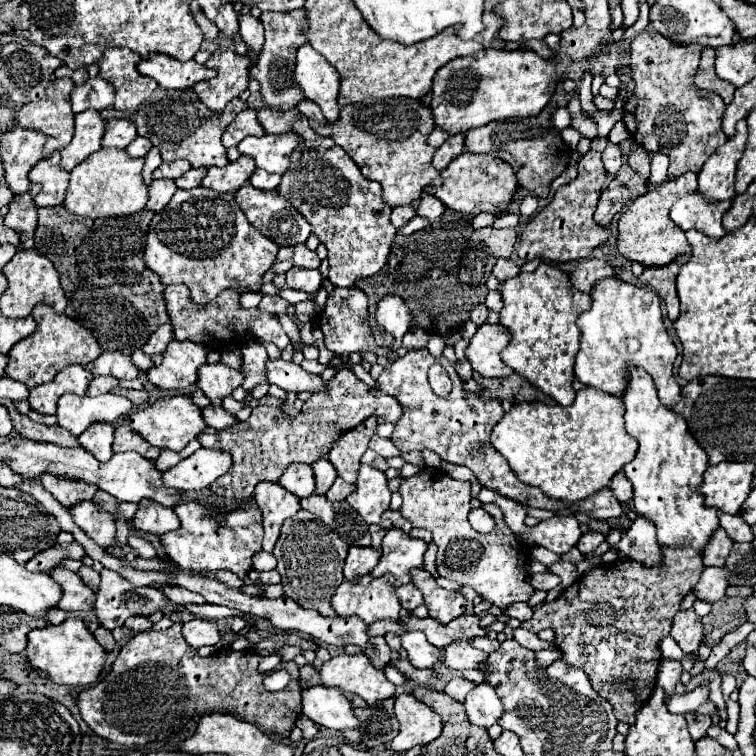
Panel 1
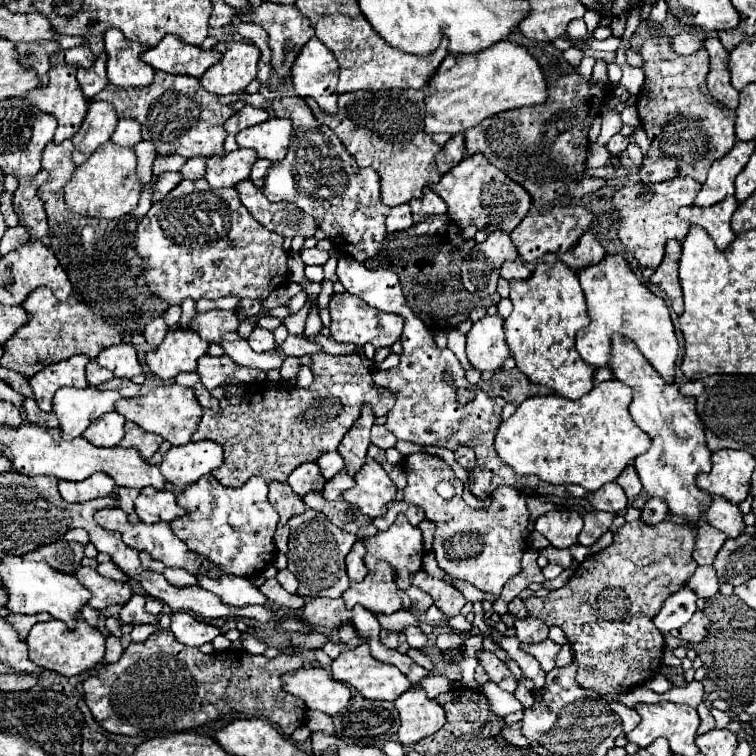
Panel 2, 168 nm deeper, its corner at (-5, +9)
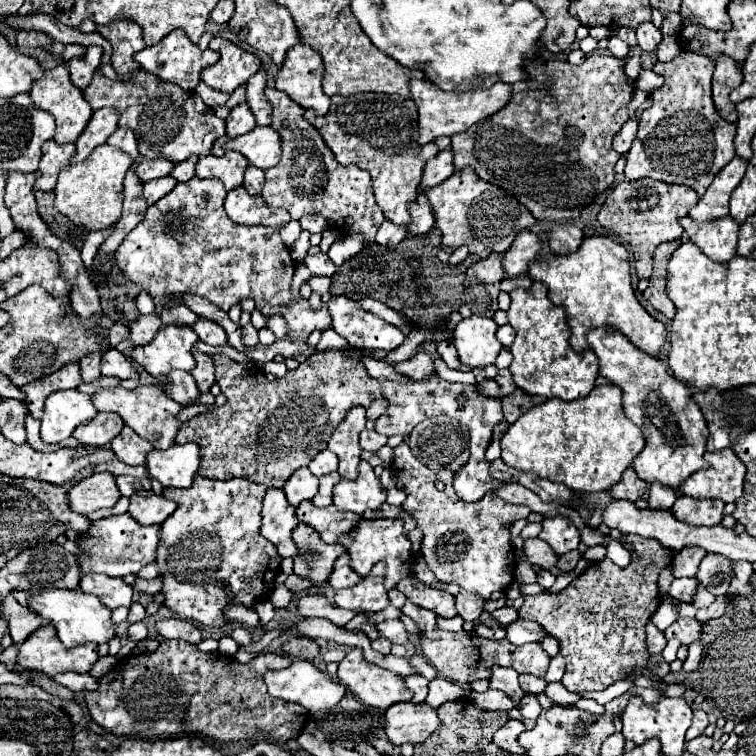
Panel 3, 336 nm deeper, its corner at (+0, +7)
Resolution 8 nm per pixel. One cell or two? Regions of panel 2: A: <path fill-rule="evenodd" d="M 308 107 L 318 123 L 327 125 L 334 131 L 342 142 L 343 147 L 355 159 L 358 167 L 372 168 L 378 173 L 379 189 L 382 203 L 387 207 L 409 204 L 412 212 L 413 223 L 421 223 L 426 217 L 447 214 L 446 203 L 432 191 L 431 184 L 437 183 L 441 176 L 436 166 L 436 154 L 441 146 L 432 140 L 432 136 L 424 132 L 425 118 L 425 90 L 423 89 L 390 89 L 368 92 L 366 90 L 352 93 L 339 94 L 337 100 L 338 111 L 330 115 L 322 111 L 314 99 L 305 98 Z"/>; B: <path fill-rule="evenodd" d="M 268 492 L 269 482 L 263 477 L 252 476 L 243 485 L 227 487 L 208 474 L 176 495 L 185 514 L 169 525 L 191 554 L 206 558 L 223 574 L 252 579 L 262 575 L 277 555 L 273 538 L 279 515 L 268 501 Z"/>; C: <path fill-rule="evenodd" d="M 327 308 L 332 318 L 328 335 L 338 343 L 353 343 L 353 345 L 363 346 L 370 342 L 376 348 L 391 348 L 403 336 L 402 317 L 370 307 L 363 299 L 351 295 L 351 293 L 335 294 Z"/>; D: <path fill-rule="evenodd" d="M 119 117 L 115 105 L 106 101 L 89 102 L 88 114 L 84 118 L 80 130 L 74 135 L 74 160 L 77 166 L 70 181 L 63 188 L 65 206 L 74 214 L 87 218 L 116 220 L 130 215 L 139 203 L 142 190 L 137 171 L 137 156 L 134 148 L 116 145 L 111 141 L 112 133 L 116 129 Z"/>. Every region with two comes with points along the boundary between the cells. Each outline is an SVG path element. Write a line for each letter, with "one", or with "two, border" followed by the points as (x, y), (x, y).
A: two, border (429, 187), (427, 186), (419, 197), (413, 198), (409, 203)
B: one
C: one
D: two, border (110, 141), (104, 142), (86, 160), (76, 165)

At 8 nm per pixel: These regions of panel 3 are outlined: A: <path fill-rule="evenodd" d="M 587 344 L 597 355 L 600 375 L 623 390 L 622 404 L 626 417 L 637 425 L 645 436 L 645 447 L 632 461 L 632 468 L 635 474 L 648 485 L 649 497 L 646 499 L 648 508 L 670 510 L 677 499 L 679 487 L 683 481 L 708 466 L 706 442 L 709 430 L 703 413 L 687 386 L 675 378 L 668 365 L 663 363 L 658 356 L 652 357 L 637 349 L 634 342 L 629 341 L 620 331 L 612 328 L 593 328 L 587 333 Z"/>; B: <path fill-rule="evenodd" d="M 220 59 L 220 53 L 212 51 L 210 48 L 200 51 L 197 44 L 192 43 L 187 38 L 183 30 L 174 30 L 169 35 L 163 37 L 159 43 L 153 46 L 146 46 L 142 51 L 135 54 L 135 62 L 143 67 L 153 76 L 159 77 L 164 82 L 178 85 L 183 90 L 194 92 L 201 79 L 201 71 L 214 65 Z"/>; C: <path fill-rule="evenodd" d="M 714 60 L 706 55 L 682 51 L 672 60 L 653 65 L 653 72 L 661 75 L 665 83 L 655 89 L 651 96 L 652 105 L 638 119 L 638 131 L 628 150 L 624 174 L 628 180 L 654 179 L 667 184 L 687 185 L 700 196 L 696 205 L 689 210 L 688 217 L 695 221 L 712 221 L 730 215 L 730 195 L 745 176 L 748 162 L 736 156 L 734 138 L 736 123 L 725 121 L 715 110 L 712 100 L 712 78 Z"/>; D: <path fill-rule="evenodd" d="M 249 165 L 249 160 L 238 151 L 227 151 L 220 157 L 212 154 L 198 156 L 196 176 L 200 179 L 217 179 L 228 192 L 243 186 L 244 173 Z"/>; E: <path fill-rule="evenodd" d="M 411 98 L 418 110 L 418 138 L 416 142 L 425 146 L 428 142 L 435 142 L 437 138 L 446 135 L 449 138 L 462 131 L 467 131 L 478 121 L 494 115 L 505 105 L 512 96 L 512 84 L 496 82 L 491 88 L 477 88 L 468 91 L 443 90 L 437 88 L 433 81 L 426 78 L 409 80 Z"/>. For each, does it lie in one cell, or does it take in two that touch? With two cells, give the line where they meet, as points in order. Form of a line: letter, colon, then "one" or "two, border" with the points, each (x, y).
A: two, border (648, 486), (654, 481), (658, 481), (678, 491)
B: one
C: two, border (736, 156), (712, 178), (700, 196)
D: one
E: one

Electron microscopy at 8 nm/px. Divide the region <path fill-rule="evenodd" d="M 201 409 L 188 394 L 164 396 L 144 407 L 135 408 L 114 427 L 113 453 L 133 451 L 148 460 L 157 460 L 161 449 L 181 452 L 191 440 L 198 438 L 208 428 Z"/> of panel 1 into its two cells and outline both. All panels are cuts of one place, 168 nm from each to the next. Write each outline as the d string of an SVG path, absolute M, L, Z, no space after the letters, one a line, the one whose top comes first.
M177 393L173 396L159 398L156 402L144 405L144 407L133 409L123 418L122 422L131 426L151 446L179 453L191 440L197 439L201 432L208 428L203 420L201 409L193 402L191 396Z
M122 421L119 424L115 424L112 450L113 453L137 452L143 458L153 461L157 460L159 454L161 454L160 448L148 444L145 438Z

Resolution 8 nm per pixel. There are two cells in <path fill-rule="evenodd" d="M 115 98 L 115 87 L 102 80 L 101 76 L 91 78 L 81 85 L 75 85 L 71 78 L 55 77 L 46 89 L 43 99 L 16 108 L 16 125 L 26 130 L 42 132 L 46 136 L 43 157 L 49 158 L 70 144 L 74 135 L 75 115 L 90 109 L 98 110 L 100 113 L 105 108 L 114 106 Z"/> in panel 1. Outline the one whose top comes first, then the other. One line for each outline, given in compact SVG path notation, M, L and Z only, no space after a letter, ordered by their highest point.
M97 76L87 80L85 84L73 87L70 96L72 112L77 115L79 112L95 109L100 113L105 108L114 106L115 98L115 87Z
M54 78L41 100L28 102L16 108L16 125L26 130L42 132L46 136L43 157L49 158L56 151L70 144L74 135L75 114L71 107L71 92L75 86L71 78Z

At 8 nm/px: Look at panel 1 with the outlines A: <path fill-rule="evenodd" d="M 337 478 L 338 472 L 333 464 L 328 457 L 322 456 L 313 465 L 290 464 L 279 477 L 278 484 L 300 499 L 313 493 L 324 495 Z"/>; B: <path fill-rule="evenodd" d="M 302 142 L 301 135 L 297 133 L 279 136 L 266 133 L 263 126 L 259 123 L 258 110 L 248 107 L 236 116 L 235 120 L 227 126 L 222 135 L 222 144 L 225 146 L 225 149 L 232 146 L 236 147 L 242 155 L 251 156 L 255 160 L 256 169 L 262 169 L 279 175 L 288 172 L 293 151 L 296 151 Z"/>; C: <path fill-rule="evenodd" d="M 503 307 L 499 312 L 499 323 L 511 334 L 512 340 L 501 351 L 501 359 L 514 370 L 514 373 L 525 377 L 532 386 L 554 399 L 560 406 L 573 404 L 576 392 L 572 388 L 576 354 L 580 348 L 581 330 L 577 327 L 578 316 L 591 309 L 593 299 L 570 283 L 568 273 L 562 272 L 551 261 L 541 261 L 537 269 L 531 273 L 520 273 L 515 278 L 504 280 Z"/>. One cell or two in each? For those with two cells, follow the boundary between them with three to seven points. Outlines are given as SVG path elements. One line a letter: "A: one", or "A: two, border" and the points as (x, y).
A: two, border (312, 465), (311, 469), (315, 484), (314, 492)
B: two, border (265, 133), (258, 136), (247, 135), (235, 146)
C: one

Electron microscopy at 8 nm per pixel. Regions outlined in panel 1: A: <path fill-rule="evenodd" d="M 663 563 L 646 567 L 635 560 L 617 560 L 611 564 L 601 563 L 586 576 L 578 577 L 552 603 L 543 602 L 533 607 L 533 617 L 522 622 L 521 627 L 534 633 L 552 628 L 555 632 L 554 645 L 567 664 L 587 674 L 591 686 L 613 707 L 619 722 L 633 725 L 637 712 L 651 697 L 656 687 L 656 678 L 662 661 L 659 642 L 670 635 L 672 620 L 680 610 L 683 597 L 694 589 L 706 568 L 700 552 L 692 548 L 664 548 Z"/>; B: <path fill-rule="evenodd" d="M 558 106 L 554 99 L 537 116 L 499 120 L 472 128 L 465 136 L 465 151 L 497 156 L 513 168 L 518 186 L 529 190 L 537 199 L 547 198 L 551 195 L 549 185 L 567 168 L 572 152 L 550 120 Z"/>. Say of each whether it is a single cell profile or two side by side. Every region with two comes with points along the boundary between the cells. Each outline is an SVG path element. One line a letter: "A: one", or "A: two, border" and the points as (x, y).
A: one
B: one

